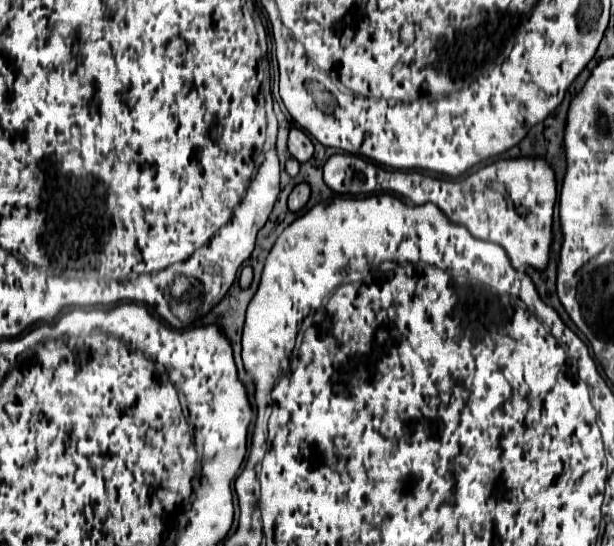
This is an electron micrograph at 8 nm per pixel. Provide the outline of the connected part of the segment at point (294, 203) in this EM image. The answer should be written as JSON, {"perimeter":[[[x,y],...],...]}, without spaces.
{"perimeter":[[[307,183],[295,185],[295,189],[293,189],[291,195],[289,195],[289,209],[291,209],[291,211],[303,209],[305,203],[309,201],[309,195],[311,195],[311,187],[309,187]]]}

